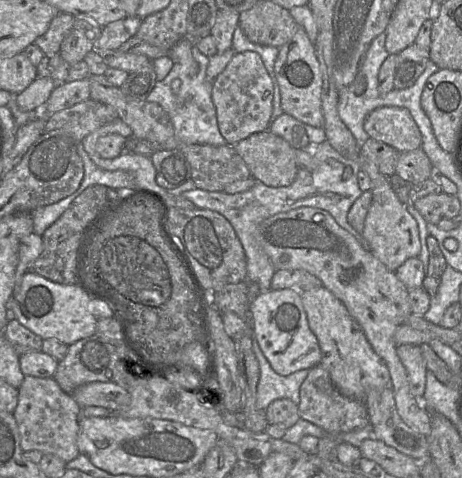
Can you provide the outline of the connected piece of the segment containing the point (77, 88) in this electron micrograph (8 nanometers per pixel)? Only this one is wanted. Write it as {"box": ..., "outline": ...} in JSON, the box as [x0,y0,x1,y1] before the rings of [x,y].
{"box":[42,77,90,114],"outline":[[[89,77],[83,80],[65,82],[55,87],[46,105],[42,108],[46,114],[53,114],[78,103],[84,102],[90,97]]]}

